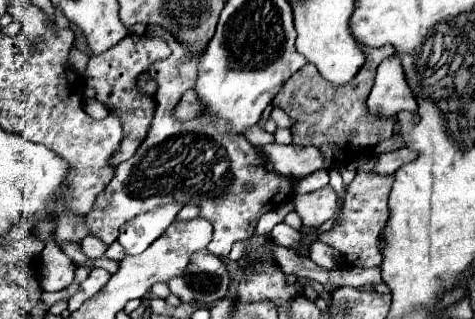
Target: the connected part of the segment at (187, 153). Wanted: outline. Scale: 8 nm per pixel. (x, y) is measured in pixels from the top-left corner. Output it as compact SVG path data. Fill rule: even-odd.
M150 25L148 33L164 37L172 49L168 59L154 63L148 71L158 83L156 115L148 137L138 147L134 157L116 167L114 179L98 197L94 211L86 215L86 223L92 229L92 235L110 245L118 237L120 225L136 215L170 203L196 205L200 207L200 217L208 219L214 229L213 238L206 249L216 257L226 257L236 241L252 237L258 219L266 211L276 209L294 195L294 179L276 175L270 163L256 153L244 135L230 131L226 121L210 121L202 117L180 121L174 115L174 109L180 97L194 87L198 63L204 51L192 55L186 45L182 45L160 25Z

